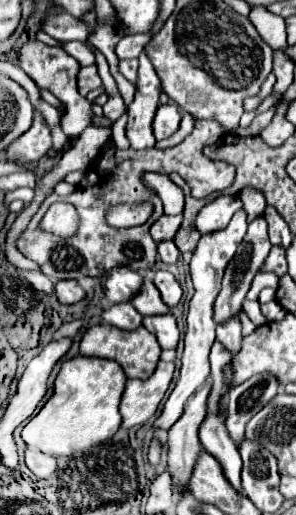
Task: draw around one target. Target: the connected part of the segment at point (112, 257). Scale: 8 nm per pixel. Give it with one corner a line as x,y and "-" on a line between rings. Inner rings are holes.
196,120
194,132
184,142
180,142
178,146
168,148
168,150
150,148
150,150
136,152
136,150
120,150
116,146
104,146
100,150
100,156
88,166
86,178
76,186
76,190
70,196
58,196
58,194
46,196
46,200
40,204
38,212
32,216
26,230
18,236
18,240
16,240
18,250
26,258
36,262
40,266
40,270
48,278
54,278
54,280
66,280
66,278
78,280
80,276
100,278
104,272
108,272
116,266
126,266
130,270
152,268
156,264
158,252
156,252
156,244
154,244
148,230
154,224
154,220
158,220
164,212
162,212
162,202
156,196
156,192
148,190
140,182
142,174
146,170
162,172
162,174
178,172
190,184
196,198
204,198
212,192
220,192
234,182
234,166
206,158
202,154
202,148
204,148
204,144
214,144
222,134
224,134
224,128
220,128
218,122
-
52,202
70,202
78,208
80,226
78,226
76,236
60,238
60,236
48,234
48,232
38,228
38,222
42,220
44,212
48,210
48,206
-
112,202
126,202
126,204
150,202
154,206
154,212
142,226
114,228
106,222
106,210
112,206

